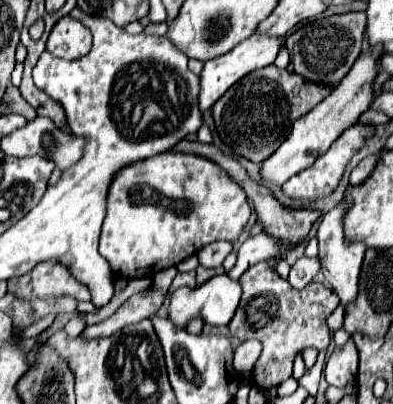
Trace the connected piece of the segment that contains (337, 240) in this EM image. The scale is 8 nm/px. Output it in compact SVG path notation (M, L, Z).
M345 198L339 206L335 206L331 212L327 212L317 228L317 240L319 240L319 260L321 260L321 272L325 274L325 280L329 282L331 290L339 296L341 306L349 306L355 302L355 296L359 292L359 272L361 272L361 262L365 254L365 246L361 242L355 242L347 246L343 238L343 214L349 208L351 198Z

